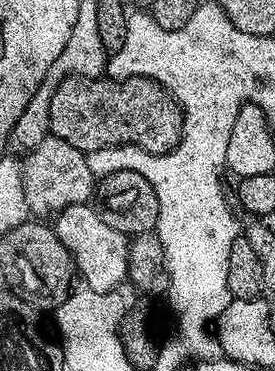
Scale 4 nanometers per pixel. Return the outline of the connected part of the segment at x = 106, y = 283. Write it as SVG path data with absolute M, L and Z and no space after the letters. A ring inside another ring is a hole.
M91 204L71 205L55 214L54 228L58 239L70 251L77 274L84 276L83 284L98 292L116 291L121 288L120 284L128 281L128 243L129 238L110 223L102 223L100 214L96 212Z

